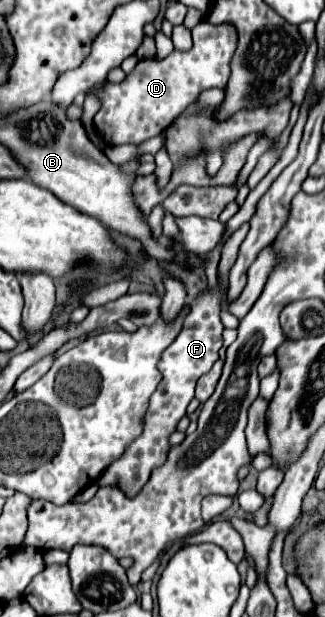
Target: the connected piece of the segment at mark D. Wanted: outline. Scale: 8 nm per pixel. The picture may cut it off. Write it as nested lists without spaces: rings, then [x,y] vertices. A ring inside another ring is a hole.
[[[202,20],[192,28],[192,38],[194,38],[194,46],[188,52],[174,50],[170,56],[166,56],[162,60],[158,60],[158,58],[140,60],[136,64],[136,68],[122,82],[118,82],[118,84],[108,82],[102,88],[102,92],[100,92],[102,108],[94,116],[94,128],[98,130],[98,134],[102,136],[102,140],[106,144],[140,144],[148,138],[154,138],[190,102],[194,102],[194,98],[198,98],[200,92],[210,90],[210,88],[226,88],[228,78],[230,78],[230,60],[236,50],[236,30],[230,24],[216,26],[216,24],[210,24],[208,20]]]

